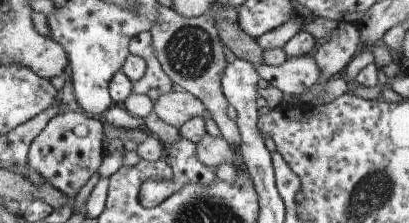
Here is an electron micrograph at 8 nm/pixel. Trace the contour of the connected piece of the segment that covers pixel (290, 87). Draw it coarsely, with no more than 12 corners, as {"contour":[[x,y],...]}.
{"contour":[[313,53],[261,64],[270,86],[306,94],[321,77]]}

